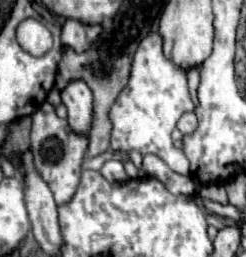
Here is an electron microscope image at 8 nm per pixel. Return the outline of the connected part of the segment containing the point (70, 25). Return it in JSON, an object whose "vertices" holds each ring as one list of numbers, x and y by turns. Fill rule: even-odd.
{"vertices":[[67,20,63,24,61,40,63,40,63,46,75,48,75,52,83,52,83,48,87,48,87,44,91,44,91,40,99,36,99,32,103,32,101,26,83,26,77,20]]}

